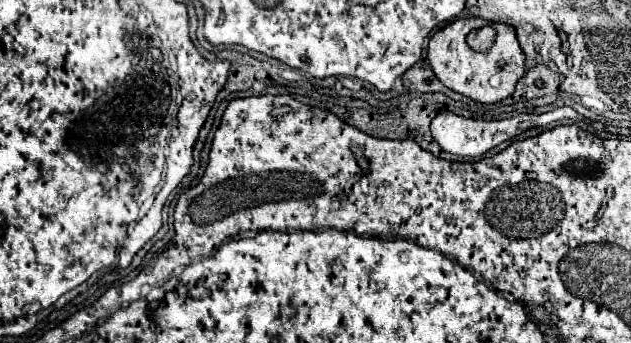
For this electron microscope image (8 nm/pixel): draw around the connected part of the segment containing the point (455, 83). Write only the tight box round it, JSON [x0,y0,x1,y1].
[429,18,525,104]

